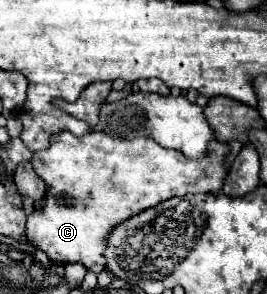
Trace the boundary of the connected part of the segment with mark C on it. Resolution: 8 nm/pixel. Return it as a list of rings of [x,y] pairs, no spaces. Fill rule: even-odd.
[[[61,132],[51,138],[51,146],[47,150],[33,154],[33,168],[39,178],[43,178],[47,192],[45,192],[45,206],[39,212],[33,212],[27,218],[27,238],[37,248],[41,248],[51,260],[67,260],[67,262],[83,262],[87,270],[99,274],[105,268],[105,240],[115,224],[131,218],[133,214],[165,202],[173,196],[185,196],[185,194],[209,194],[209,192],[221,192],[227,166],[225,156],[231,152],[231,146],[219,140],[213,140],[209,144],[209,154],[203,158],[187,158],[185,154],[177,150],[167,150],[159,146],[157,142],[149,138],[133,138],[133,140],[121,140],[111,138],[103,132],[91,132],[81,138],[73,136],[71,132]]]

